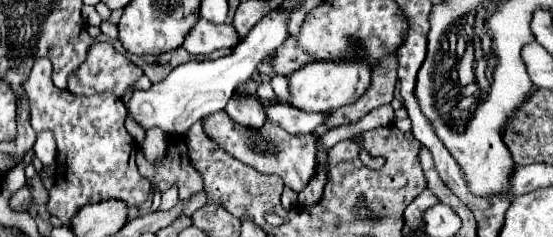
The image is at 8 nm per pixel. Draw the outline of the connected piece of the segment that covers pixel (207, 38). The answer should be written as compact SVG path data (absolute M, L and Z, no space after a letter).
M198 18L194 28L188 32L182 48L190 54L210 54L220 48L232 48L238 42L238 34L230 24L210 24Z

